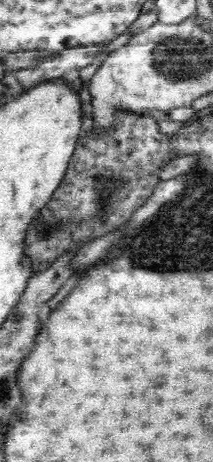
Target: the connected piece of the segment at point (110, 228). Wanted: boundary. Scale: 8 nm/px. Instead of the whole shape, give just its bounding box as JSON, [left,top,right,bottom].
[22,112,178,276]

